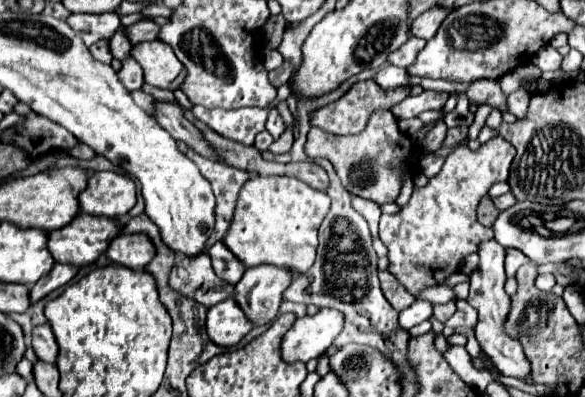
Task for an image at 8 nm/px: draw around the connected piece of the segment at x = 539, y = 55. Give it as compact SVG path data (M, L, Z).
M547 45L547 47L543 47L541 51L537 51L531 61L533 61L541 71L559 71L563 57L559 55L557 49L553 49L551 45Z

